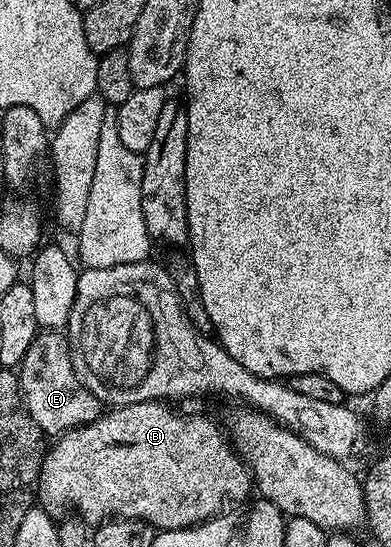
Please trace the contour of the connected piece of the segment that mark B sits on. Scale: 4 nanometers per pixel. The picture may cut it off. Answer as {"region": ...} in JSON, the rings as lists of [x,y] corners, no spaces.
{"region":[[[163,401],[117,406],[85,426],[59,435],[44,455],[38,483],[39,505],[52,512],[75,512],[88,524],[99,524],[113,516],[141,518],[161,531],[195,526],[247,503],[248,493],[254,490],[252,471],[236,453],[227,433],[200,414],[179,414],[168,406]]]}

